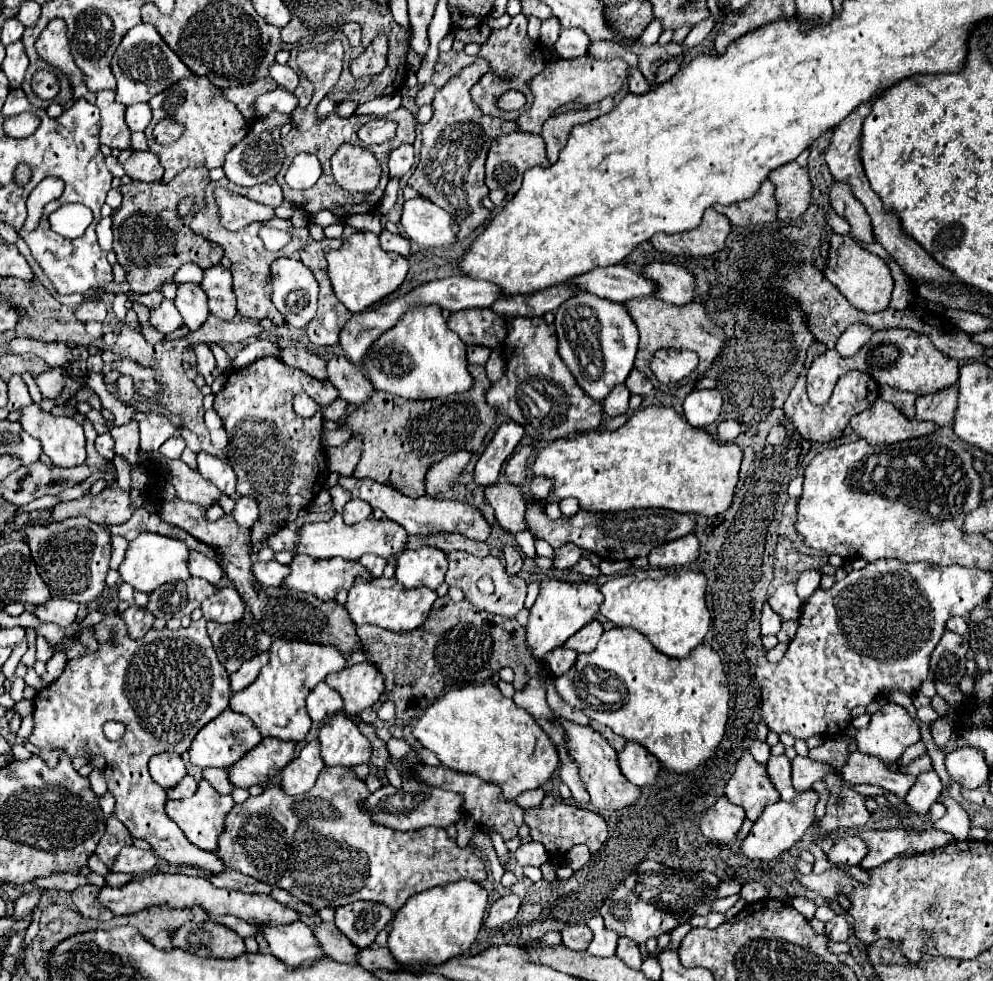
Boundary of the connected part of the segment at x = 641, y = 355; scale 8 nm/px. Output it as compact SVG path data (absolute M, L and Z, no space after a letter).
M635 298L635 300L625 300L623 306L627 308L629 316L635 320L635 326L639 330L639 352L637 352L637 360L635 360L635 368L639 368L641 372L651 372L649 370L649 360L653 358L653 354L659 348L687 348L699 354L699 376L705 374L705 370L713 364L715 356L719 354L719 348L723 348L723 330L717 328L707 312L703 304L691 302L685 306L675 306L675 304L667 304L663 300L657 298Z

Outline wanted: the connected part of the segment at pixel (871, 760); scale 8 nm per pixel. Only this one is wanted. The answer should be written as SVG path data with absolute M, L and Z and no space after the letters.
M863 752L849 754L845 766L841 768L841 780L845 786L857 784L873 784L881 786L899 798L905 798L909 788L915 784L915 776L905 776L901 772L889 770L879 758L867 756Z

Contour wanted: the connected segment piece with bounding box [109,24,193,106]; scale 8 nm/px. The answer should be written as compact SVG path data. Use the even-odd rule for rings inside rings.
M151 24L133 26L117 46L111 58L111 72L117 80L117 102L129 106L139 102L149 102L151 96L169 88L175 80L191 76L193 72L179 60L179 56L163 42L159 32Z

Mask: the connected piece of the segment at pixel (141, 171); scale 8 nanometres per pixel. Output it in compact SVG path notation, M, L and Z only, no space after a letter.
M151 150L131 152L127 162L123 162L123 168L125 168L127 176L131 176L133 180L139 180L139 182L155 182L155 180L163 178L163 166Z

